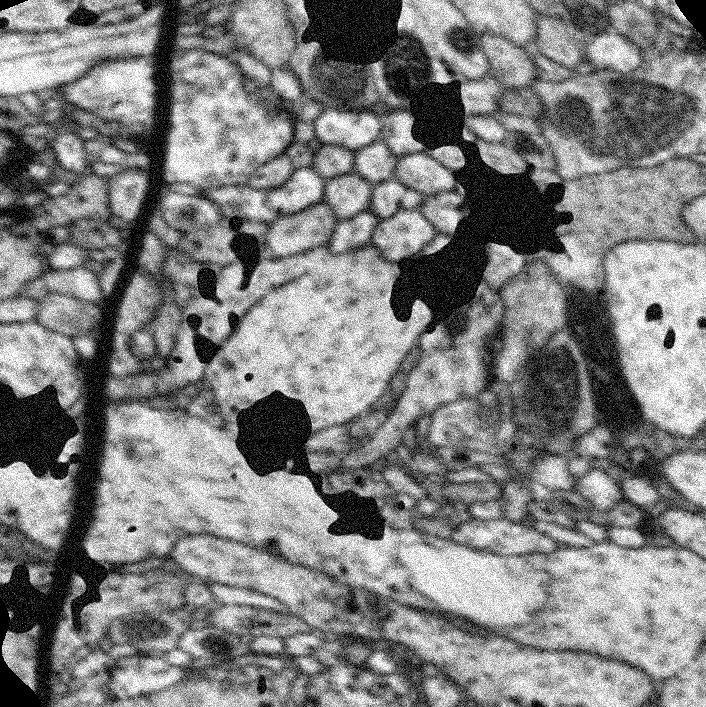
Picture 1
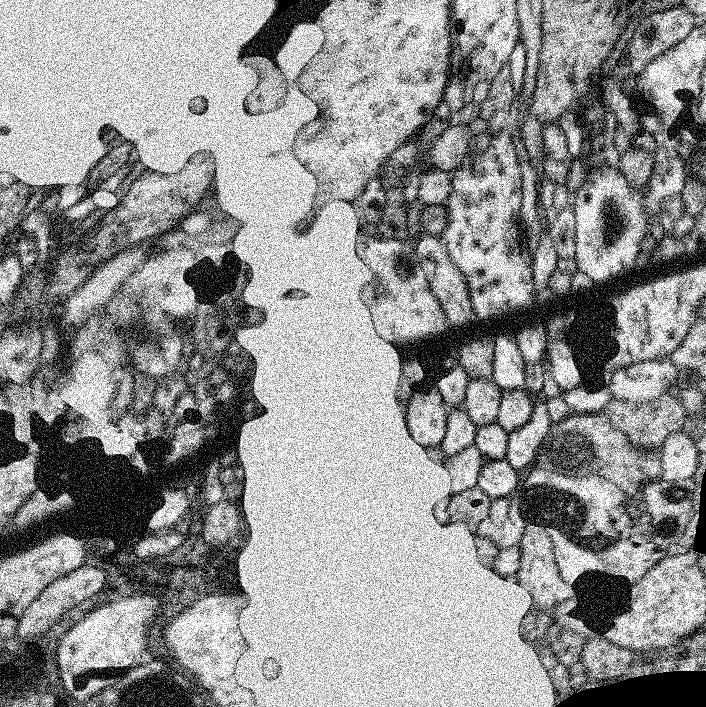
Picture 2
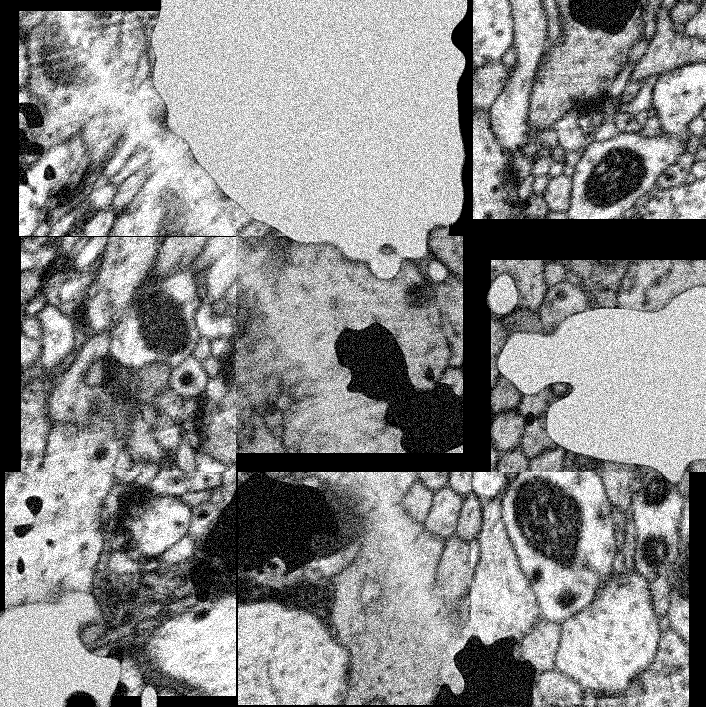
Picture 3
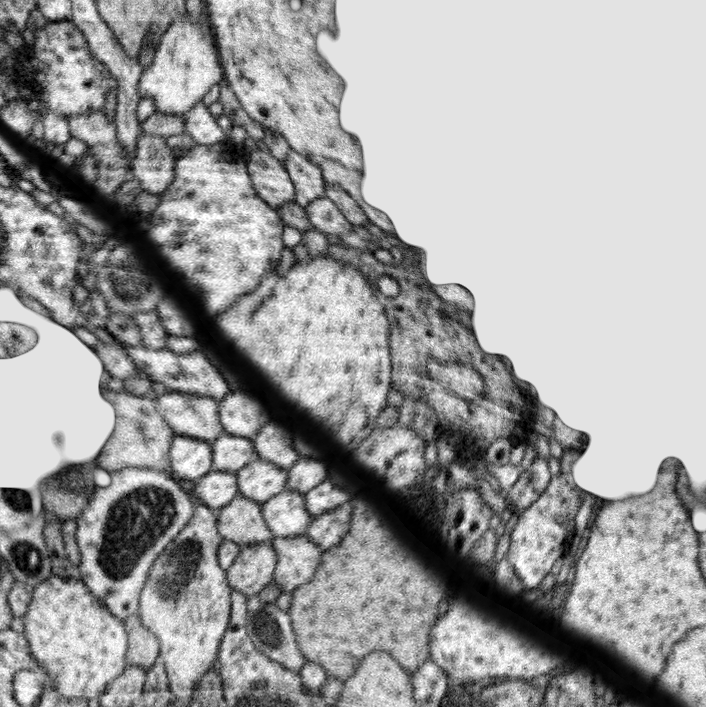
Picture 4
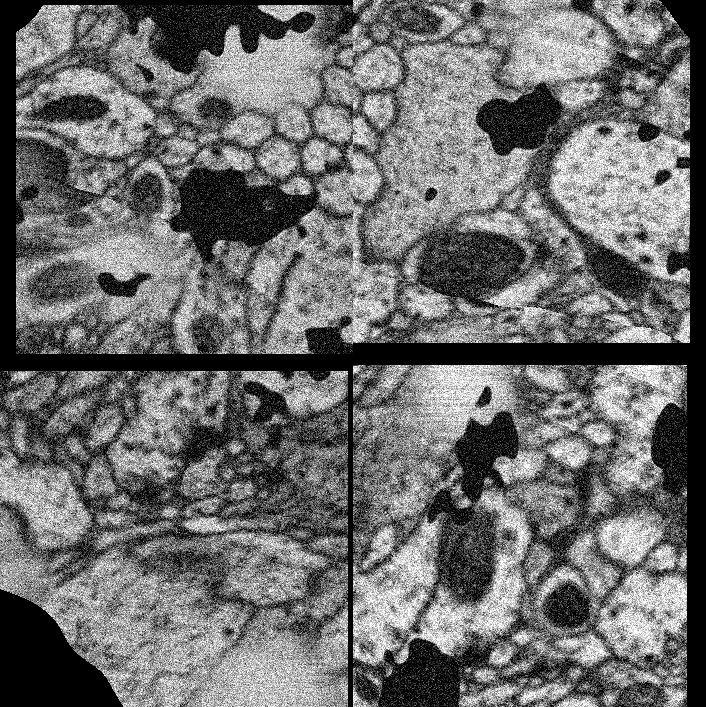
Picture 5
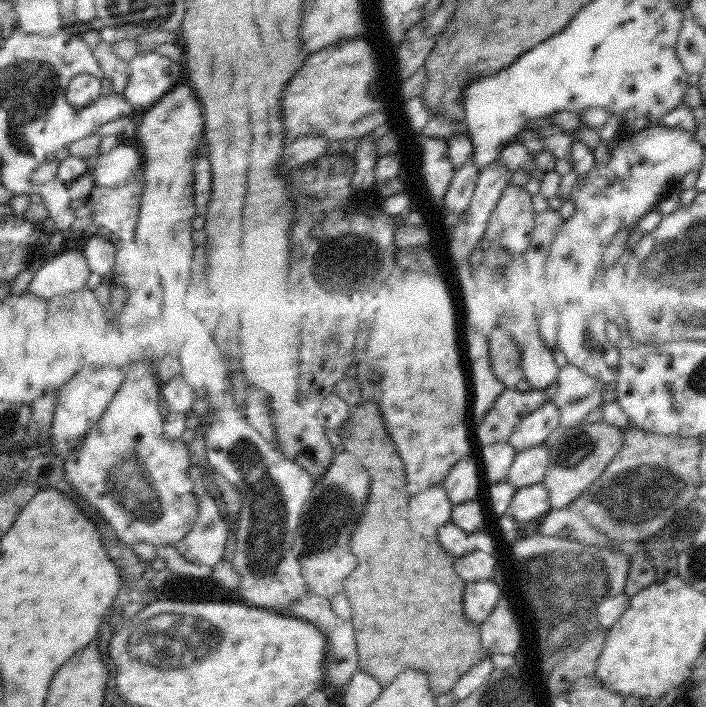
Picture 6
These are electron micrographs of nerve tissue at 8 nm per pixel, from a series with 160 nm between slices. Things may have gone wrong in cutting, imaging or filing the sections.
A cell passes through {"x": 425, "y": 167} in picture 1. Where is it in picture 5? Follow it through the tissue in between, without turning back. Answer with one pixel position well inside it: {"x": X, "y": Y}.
{"x": 335, "y": 122}

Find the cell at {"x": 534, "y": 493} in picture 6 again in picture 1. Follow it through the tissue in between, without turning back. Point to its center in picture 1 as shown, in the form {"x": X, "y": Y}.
{"x": 355, "y": 128}

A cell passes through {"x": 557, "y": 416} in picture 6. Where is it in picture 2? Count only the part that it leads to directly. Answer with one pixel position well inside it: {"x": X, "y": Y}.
{"x": 510, "y": 365}

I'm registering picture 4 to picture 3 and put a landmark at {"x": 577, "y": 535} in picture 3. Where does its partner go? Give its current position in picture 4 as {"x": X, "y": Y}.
{"x": 114, "y": 534}

